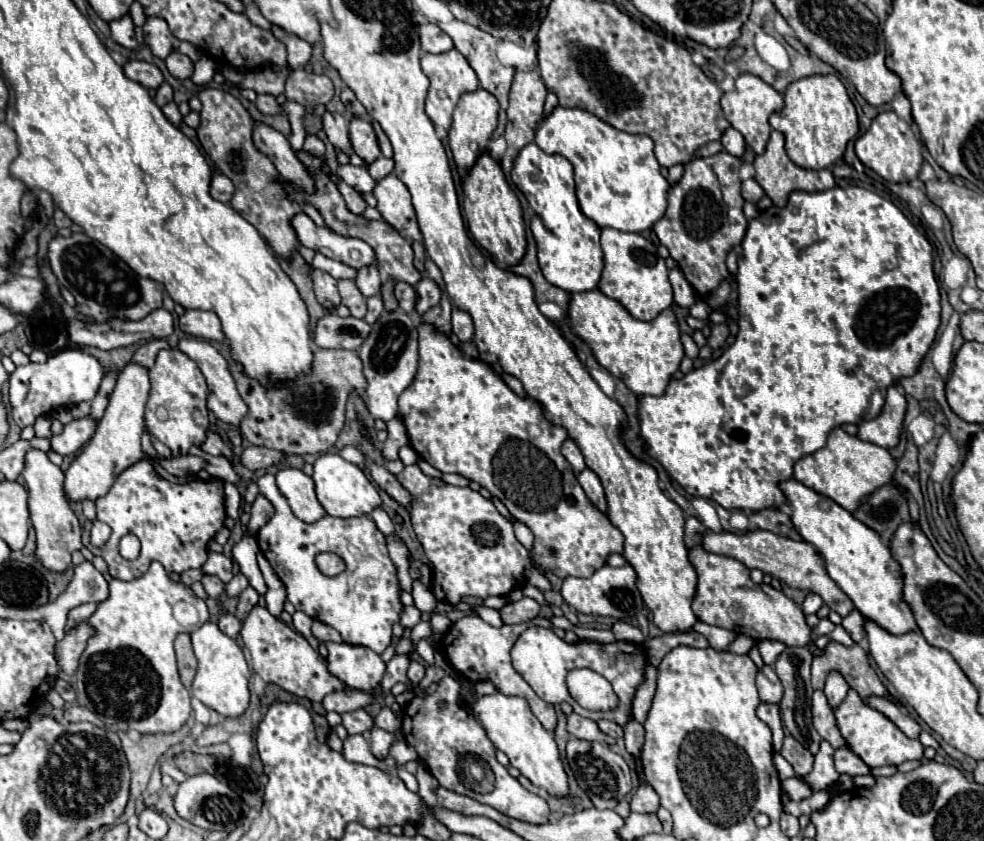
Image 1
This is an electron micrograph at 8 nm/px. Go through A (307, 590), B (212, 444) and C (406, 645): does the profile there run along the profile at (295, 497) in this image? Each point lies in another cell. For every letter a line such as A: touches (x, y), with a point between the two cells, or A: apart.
A: touches (290, 506)
B: apart
C: apart

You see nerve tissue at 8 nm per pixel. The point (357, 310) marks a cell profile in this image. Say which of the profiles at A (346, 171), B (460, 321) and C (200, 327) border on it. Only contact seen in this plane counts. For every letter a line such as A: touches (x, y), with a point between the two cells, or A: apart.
A: apart
B: apart
C: apart

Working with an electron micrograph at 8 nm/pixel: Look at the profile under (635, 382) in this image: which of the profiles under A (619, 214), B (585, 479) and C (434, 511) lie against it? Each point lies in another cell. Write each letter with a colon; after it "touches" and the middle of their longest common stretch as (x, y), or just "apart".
A: apart
B: apart
C: apart

